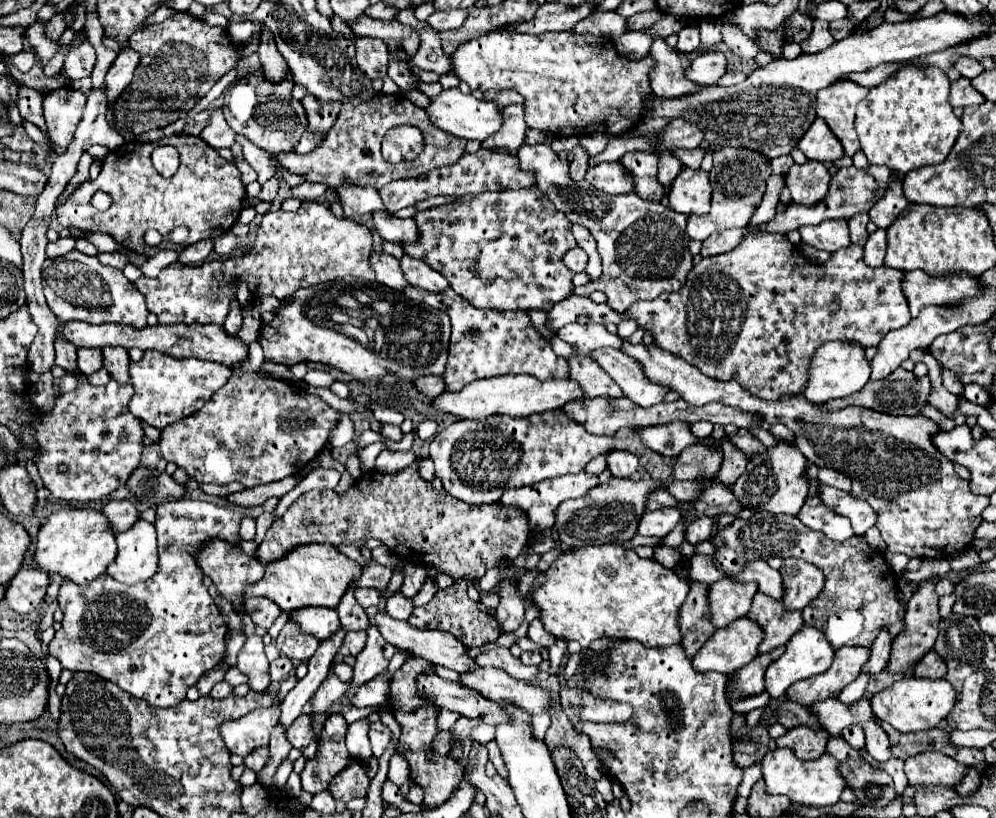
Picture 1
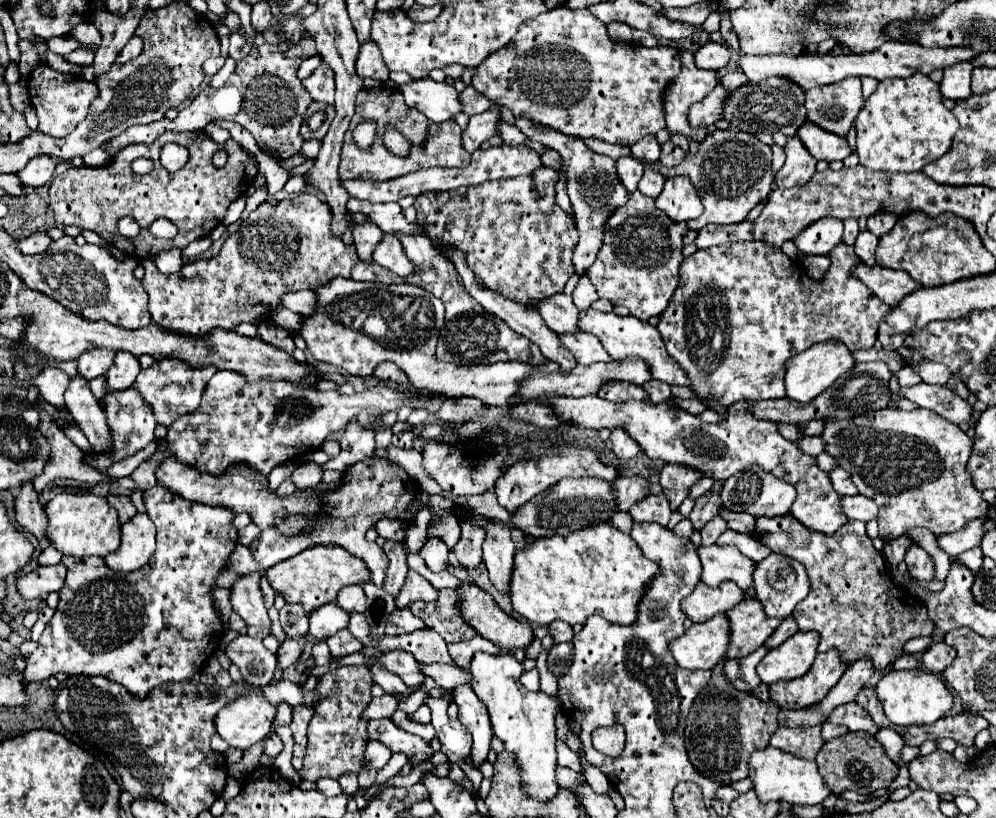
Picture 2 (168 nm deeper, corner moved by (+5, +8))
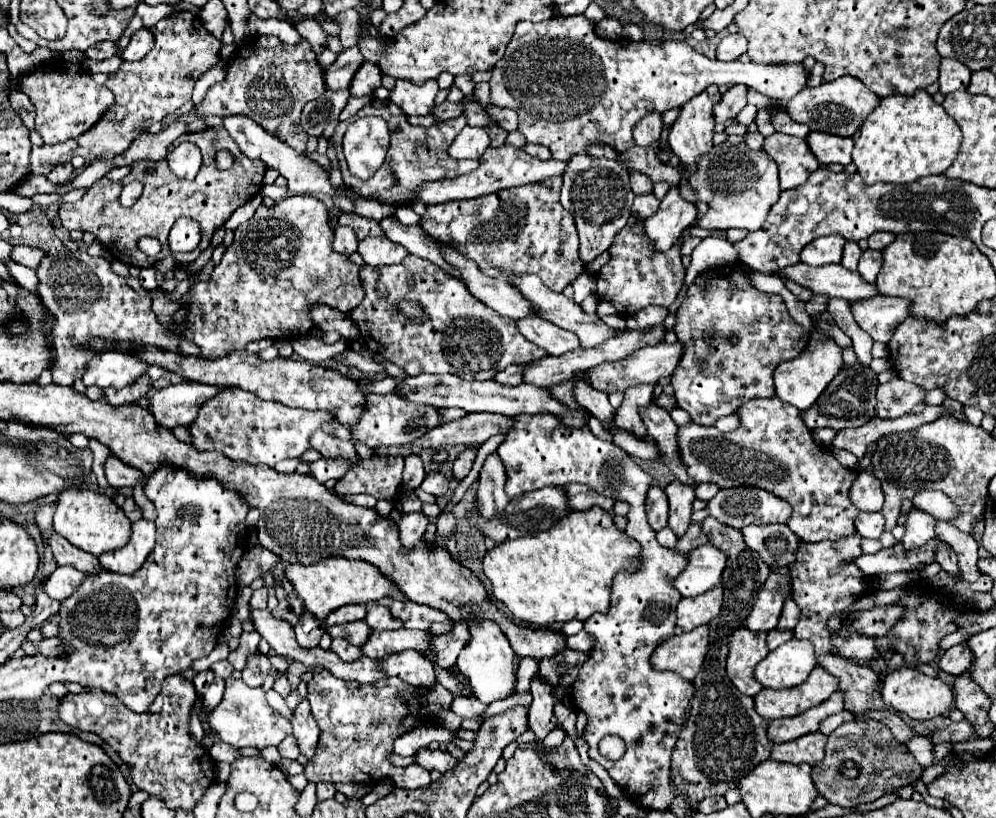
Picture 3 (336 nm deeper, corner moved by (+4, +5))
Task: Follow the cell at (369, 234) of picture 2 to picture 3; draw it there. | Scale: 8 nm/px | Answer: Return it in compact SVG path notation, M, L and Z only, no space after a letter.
M341 212L339 216L335 216L331 220L331 226L351 226L359 240L363 240L365 236L381 236L383 234L383 230L381 230L377 220L365 218L365 216L359 216L359 214L345 214L345 212Z

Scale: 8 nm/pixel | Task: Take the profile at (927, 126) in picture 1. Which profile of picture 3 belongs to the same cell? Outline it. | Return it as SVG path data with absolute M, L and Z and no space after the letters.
M925 90L913 96L889 96L869 114L855 134L853 164L865 184L909 184L931 174L945 174L961 146L961 130L955 120Z

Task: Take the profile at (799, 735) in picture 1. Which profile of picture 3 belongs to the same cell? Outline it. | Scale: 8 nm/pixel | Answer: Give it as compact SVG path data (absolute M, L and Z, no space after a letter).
M821 732L805 734L791 742L775 744L771 750L771 758L777 762L793 762L793 764L807 762L811 766L817 766L823 758L825 742L827 742L827 736Z

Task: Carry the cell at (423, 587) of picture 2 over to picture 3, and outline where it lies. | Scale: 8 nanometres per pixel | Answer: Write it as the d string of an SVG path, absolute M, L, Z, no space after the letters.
M393 600L389 610L391 610L393 618L403 622L403 628L425 630L427 634L431 634L429 626L433 622L449 622L449 624L453 624L453 620L449 616L445 616L443 612L433 610L429 606L423 606L423 604L409 602L409 600Z

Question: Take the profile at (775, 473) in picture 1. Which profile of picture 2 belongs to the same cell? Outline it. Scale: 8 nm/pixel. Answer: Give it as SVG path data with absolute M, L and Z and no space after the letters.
M750 467L724 481L720 499L724 507L728 507L730 511L746 511L754 517L760 517L760 515L774 517L774 515L786 515L790 511L796 499L796 489L790 483L784 483L782 479L776 479L774 475L768 475L768 471L764 471L762 467Z

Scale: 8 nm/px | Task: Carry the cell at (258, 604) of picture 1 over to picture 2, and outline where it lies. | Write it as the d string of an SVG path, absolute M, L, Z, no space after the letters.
M262 577L260 579L260 591L262 591L262 597L264 597L264 605L266 605L266 609L270 609L272 605L274 605L274 597L276 597L276 593L274 593L274 589L268 585L268 581Z

